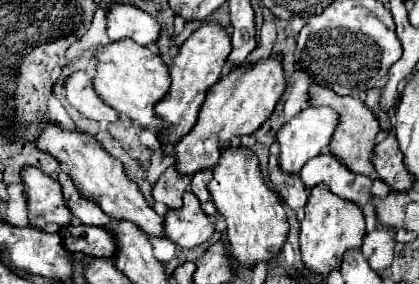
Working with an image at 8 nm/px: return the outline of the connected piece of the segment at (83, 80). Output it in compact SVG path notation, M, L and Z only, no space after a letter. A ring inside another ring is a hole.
M75 71L73 75L65 79L63 89L65 89L67 101L87 119L95 119L95 121L117 121L119 119L119 113L113 107L97 99L89 73Z

